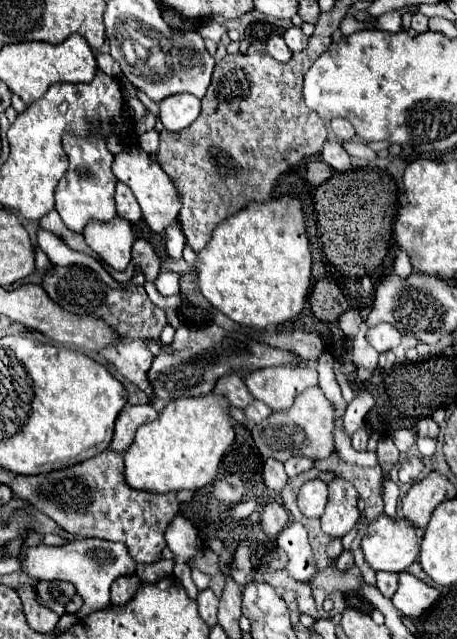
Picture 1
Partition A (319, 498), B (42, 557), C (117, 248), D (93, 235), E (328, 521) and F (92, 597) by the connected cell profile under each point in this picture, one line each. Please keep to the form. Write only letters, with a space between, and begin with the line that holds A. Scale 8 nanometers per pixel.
A
B F
C D
E

